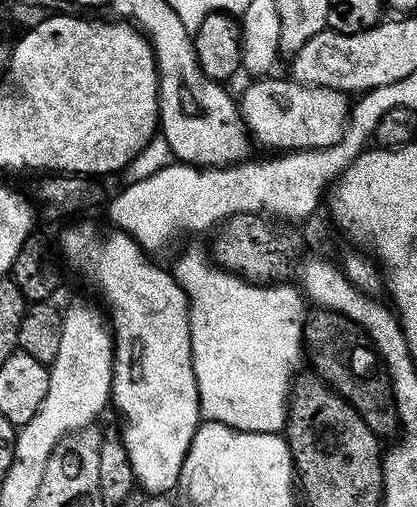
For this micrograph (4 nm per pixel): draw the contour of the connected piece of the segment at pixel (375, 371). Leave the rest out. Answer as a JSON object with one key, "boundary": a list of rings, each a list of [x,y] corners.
{"boundary":[[[316,307],[311,311],[306,313],[303,322],[303,350],[306,363],[311,363],[310,371],[320,376],[337,395],[345,398],[345,402],[349,402],[349,406],[353,406],[353,410],[357,410],[357,414],[365,418],[365,426],[369,426],[369,430],[373,430],[375,436],[386,438],[392,435],[391,437],[394,437],[400,431],[397,406],[389,387],[387,373],[371,339],[367,337],[361,325],[345,318],[345,314],[321,307]]]}

